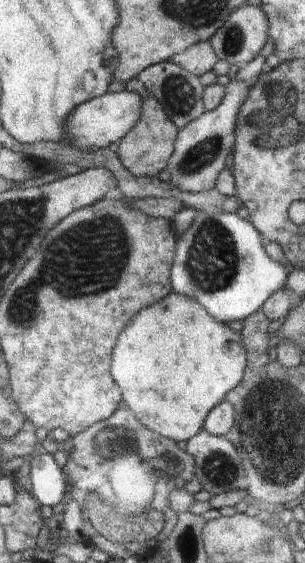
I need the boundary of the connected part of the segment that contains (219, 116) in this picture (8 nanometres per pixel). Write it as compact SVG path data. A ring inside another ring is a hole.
M231 79L224 88L226 90L222 98L224 102L218 108L204 112L200 118L179 129L175 138L174 152L165 169L170 184L174 184L184 192L210 192L215 189L217 178L225 169L226 159L233 153L238 112L246 96L250 94L249 86L252 83L247 85L240 80Z

